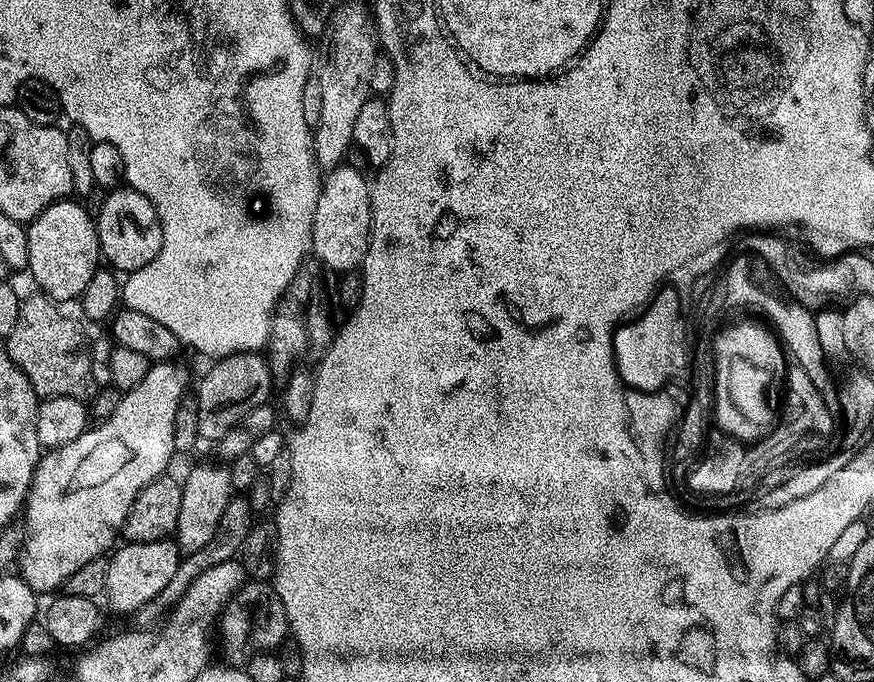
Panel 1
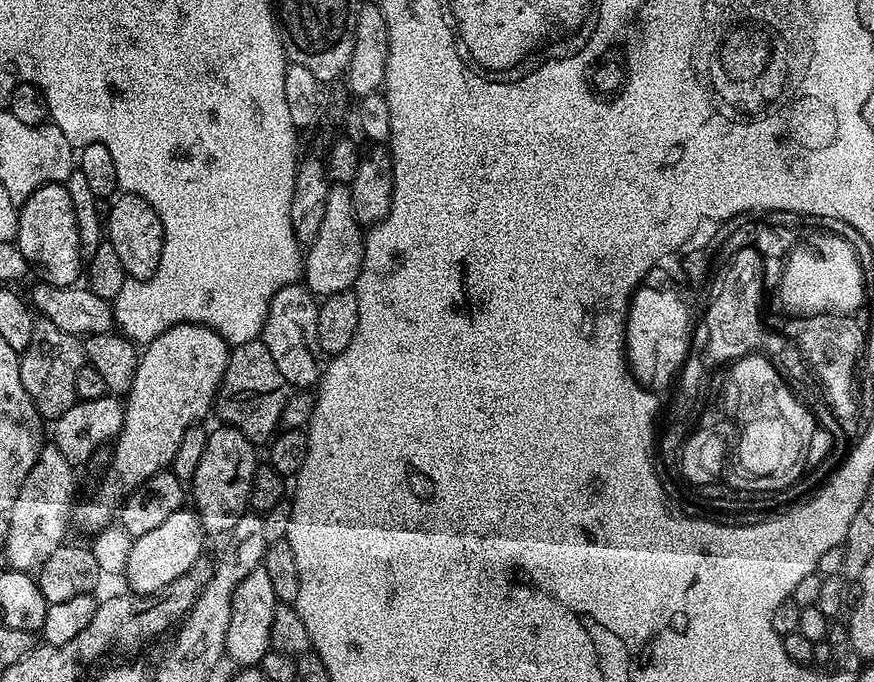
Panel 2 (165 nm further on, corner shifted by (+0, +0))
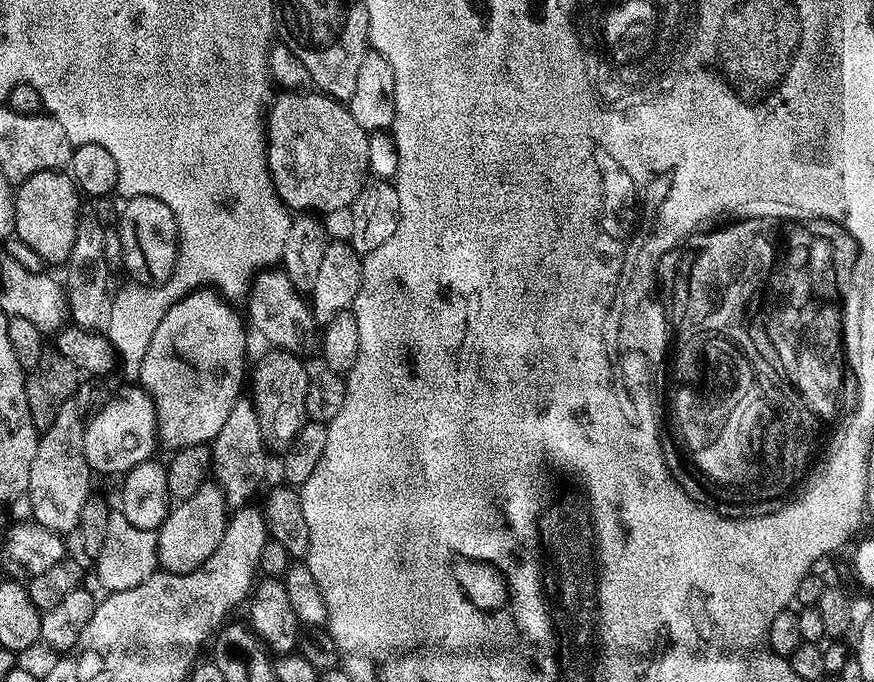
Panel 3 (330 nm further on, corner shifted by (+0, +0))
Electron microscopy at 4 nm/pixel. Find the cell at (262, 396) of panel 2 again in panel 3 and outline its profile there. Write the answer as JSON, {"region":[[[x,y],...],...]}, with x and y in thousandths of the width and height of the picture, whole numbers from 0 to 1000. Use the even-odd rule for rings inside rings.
{"region":[[[307,513],[307,518],[286,540],[286,585],[295,607],[295,625],[308,664],[320,666],[332,654],[341,630],[350,620],[350,566],[355,550],[338,515]]]}

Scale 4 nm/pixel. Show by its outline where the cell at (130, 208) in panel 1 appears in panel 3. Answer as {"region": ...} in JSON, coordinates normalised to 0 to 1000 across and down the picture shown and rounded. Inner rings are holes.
{"region":[[[151,284],[137,305],[135,336],[138,346],[140,393],[148,399],[157,416],[177,419],[190,413],[201,383],[201,321],[195,314],[195,302],[175,287]]]}

